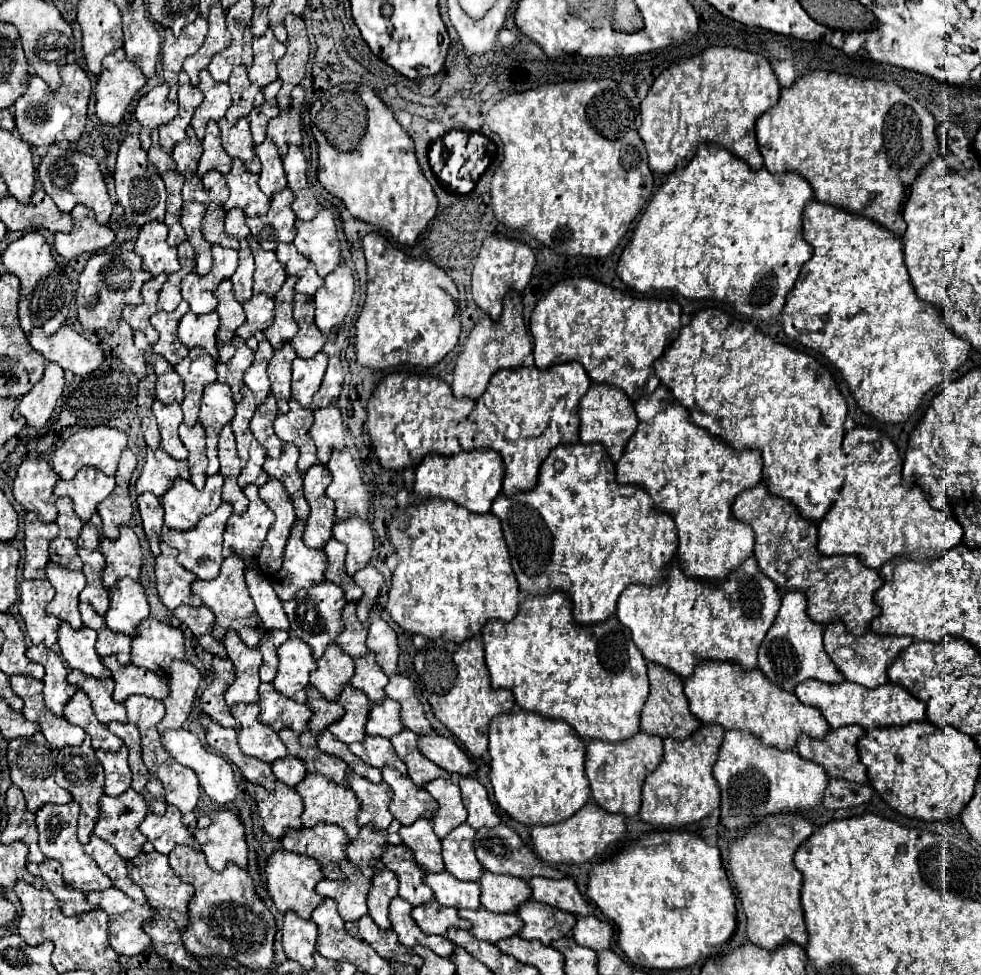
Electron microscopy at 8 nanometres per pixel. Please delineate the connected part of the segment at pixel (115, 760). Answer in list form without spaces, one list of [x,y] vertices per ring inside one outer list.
[[[122,745],[118,751],[96,751],[98,761],[104,767],[106,783],[104,793],[108,795],[122,795],[126,789],[130,789],[130,769],[128,769],[128,749]]]

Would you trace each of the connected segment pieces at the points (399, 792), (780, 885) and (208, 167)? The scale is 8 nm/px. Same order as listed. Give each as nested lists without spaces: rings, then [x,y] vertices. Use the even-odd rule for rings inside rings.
[[[382,767],[382,781],[392,787],[390,813],[402,825],[412,825],[422,815],[432,815],[436,811],[436,801],[428,791],[416,787],[408,777],[398,773],[392,767]]]
[[[798,813],[770,815],[730,845],[730,873],[748,919],[748,939],[766,951],[784,943],[798,943],[800,947],[808,945],[800,905],[802,873],[794,865],[794,853],[812,835],[812,831],[812,823]]]
[[[208,133],[202,141],[202,147],[204,147],[204,153],[198,163],[198,177],[202,177],[208,171],[220,171],[222,175],[226,175],[230,171],[230,157],[222,147],[220,137]]]

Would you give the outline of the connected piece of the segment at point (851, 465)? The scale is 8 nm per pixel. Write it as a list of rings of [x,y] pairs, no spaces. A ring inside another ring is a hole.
[[[856,427],[846,433],[842,449],[846,455],[846,479],[830,511],[818,525],[820,555],[856,555],[864,567],[880,569],[886,561],[892,561],[894,557],[926,561],[936,555],[944,555],[962,543],[962,527],[952,511],[932,509],[918,487],[902,487],[902,461],[894,443],[886,435],[878,433],[876,429]]]

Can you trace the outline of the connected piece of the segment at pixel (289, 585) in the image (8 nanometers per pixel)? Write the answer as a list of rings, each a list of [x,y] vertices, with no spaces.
[[[296,519],[286,543],[282,569],[270,577],[282,601],[292,599],[292,595],[296,595],[298,589],[310,587],[312,583],[324,579],[326,553],[324,549],[306,547],[302,541],[302,531],[304,531],[304,521]]]

